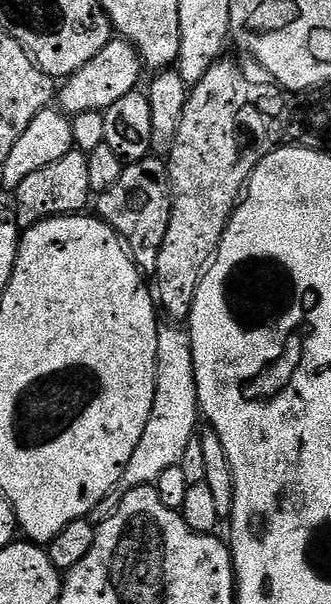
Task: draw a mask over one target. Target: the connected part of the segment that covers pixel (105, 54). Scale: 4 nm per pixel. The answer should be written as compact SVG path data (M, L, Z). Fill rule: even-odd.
M114 37L83 69L79 69L74 75L68 76L59 87L59 107L66 115L78 117L77 115L89 115L92 111L103 113L115 101L127 97L127 93L138 90L143 72L141 54L137 48L127 39ZM62 86L62 87L61 87ZM61 99L61 103L60 103Z

